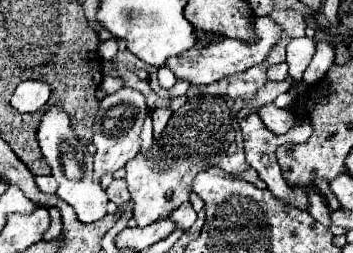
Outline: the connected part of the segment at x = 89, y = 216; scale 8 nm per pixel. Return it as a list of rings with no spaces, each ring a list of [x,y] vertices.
[[[52,106],[44,114],[44,118],[38,126],[38,142],[40,142],[40,148],[42,148],[42,154],[44,154],[46,162],[52,166],[52,176],[58,182],[58,192],[56,194],[76,210],[78,220],[90,224],[90,222],[96,222],[96,220],[104,218],[108,196],[102,190],[102,186],[92,180],[92,154],[72,134],[70,120],[60,106]]]

